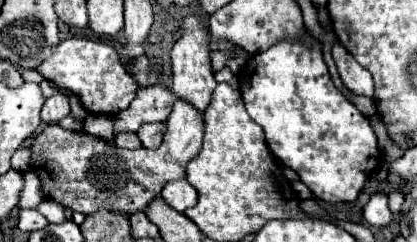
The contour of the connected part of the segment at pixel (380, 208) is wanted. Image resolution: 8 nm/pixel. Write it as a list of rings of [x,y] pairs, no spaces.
[[[375,194],[363,208],[363,216],[371,226],[385,226],[391,222],[391,210],[387,206],[387,194]]]

